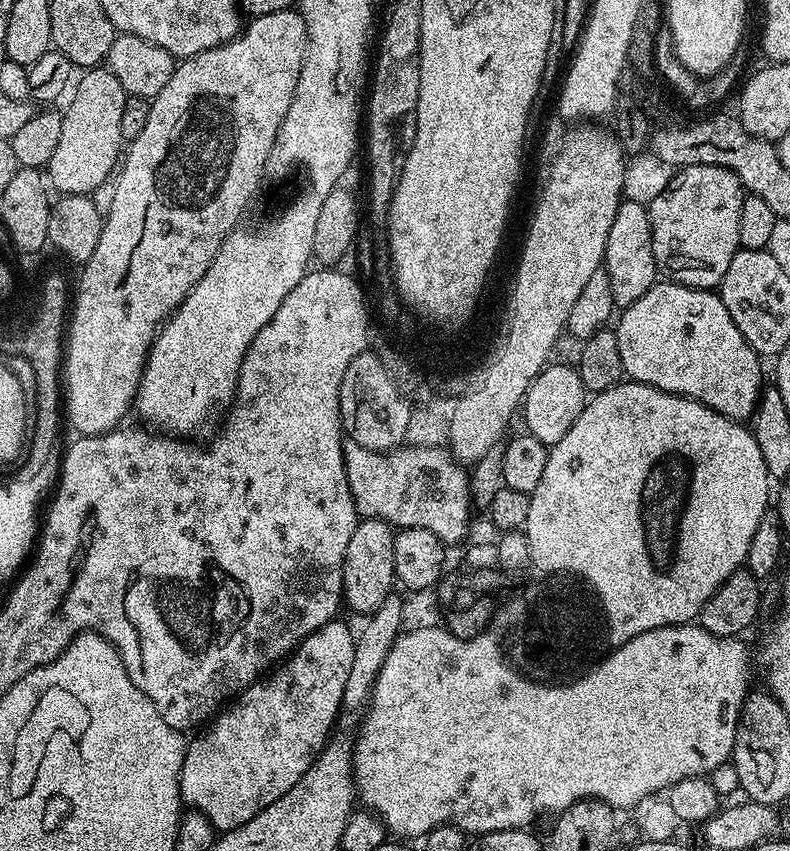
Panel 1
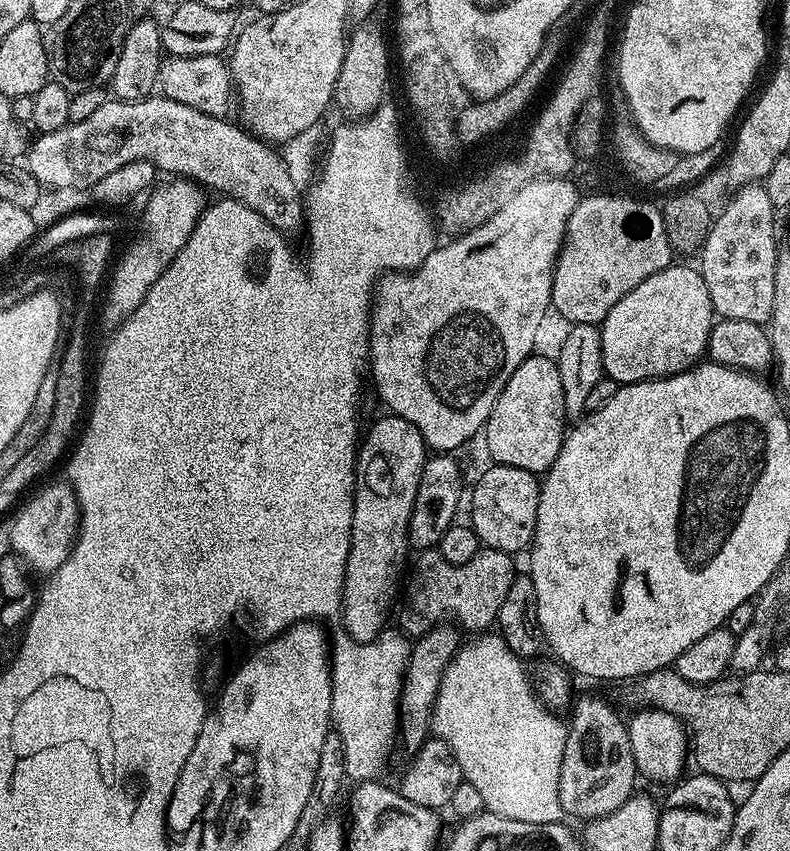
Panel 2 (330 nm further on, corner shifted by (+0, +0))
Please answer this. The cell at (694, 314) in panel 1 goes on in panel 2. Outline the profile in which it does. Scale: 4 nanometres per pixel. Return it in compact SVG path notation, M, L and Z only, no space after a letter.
M679 262L673 263L646 278L646 282L634 286L634 290L630 290L630 294L626 294L626 298L622 298L622 302L618 302L599 325L607 379L616 381L617 385L636 384L639 380L662 380L665 376L676 376L687 368L695 368L707 353L713 323L710 290L706 290L699 267L687 268Z

